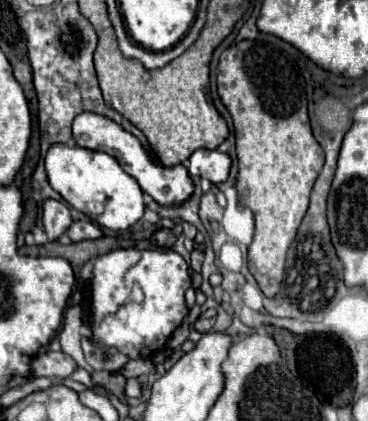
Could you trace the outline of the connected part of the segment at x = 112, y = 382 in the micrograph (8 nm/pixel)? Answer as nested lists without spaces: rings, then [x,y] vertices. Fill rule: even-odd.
[[[106,370],[96,372],[92,378],[94,378],[94,384],[112,390],[112,392],[124,402],[124,386],[126,386],[126,378],[122,378],[118,372],[106,372]]]

